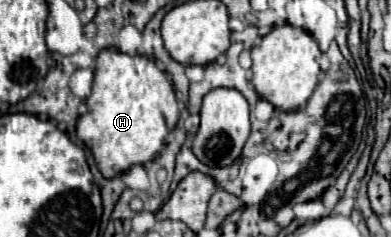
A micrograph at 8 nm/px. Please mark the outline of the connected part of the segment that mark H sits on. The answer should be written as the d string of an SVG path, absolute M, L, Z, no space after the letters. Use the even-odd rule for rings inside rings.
M113 48L99 52L93 90L85 104L87 112L77 120L77 136L91 148L97 168L105 178L119 176L133 164L153 160L163 148L163 138L179 120L175 90L155 60L141 54L123 54Z

